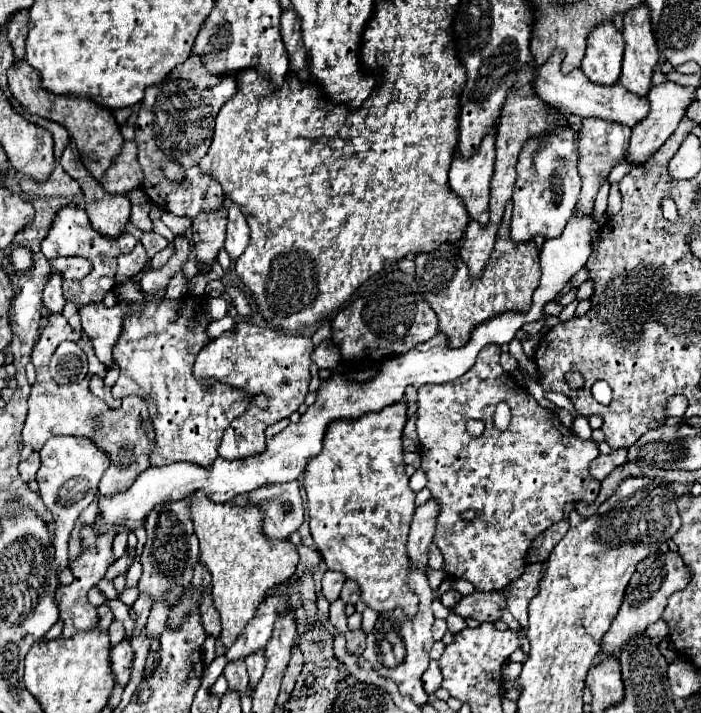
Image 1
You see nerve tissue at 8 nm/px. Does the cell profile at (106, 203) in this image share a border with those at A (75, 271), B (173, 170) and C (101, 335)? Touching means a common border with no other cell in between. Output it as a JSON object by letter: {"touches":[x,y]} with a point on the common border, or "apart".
{"A":"apart","B":"apart","C":"apart"}

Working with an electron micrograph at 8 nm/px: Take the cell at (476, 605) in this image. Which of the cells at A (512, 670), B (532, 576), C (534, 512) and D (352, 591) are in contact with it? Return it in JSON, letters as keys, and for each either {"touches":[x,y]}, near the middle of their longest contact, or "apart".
{"A":"apart","B":{"touches":[503,597]},"C":{"touches":[486,591]},"D":"apart"}

